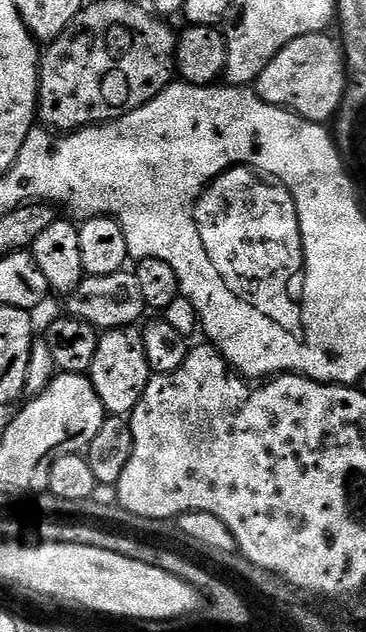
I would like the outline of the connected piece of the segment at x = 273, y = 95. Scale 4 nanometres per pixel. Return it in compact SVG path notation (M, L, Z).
M315 32L287 44L256 79L256 95L261 96L267 104L285 108L287 112L293 112L295 116L301 116L303 120L310 120L314 124L331 121L340 111L346 87L342 48L333 40L328 34Z

